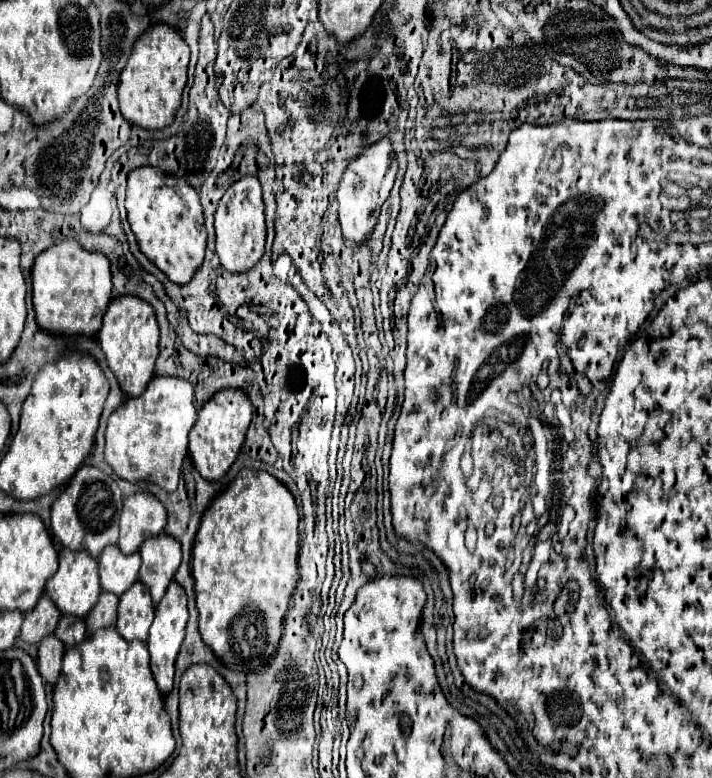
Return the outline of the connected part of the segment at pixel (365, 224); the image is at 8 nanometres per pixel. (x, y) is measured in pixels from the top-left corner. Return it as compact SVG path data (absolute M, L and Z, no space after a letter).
M389 138L379 140L371 148L367 148L355 162L349 164L345 170L339 190L337 190L337 200L339 200L339 222L343 230L343 238L347 242L353 242L355 246L361 246L369 240L369 236L375 232L381 206L387 200L393 182L397 174L397 160L393 158L393 150L389 146Z

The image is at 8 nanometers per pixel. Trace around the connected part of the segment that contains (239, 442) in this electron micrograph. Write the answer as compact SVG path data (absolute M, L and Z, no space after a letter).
M219 390L199 410L197 422L189 432L189 456L193 456L193 464L205 480L219 480L231 468L245 442L251 414L253 406L243 390Z

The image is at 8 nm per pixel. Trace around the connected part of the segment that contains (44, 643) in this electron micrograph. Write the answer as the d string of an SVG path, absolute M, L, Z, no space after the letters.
M53 634L49 638L43 638L39 642L39 654L37 654L37 668L45 682L55 684L61 672L61 660L63 660L65 644L61 644Z

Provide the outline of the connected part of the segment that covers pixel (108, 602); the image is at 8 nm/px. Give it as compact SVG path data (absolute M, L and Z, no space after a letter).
M111 592L101 594L97 606L89 612L89 618L85 618L89 634L97 632L99 628L115 626L115 622L117 622L117 602L119 602L119 596L115 596L115 594L111 594Z

